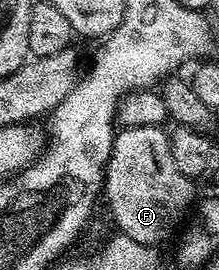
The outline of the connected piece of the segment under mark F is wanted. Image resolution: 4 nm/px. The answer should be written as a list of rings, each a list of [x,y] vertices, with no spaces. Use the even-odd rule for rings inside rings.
[[[134,125],[118,130],[113,136],[113,152],[105,167],[104,202],[109,202],[113,223],[118,232],[131,241],[161,245],[182,226],[187,212],[194,206],[194,180],[175,169],[171,145],[164,126]]]

